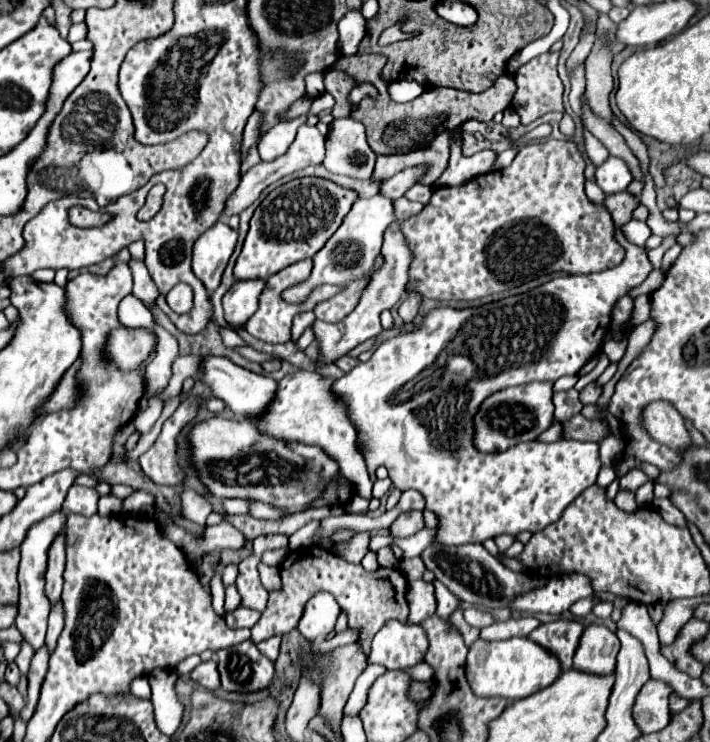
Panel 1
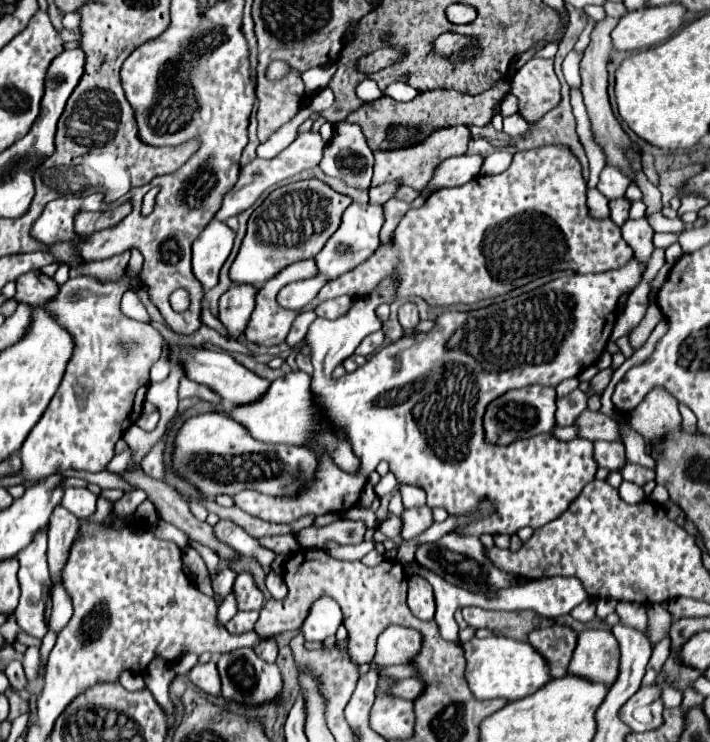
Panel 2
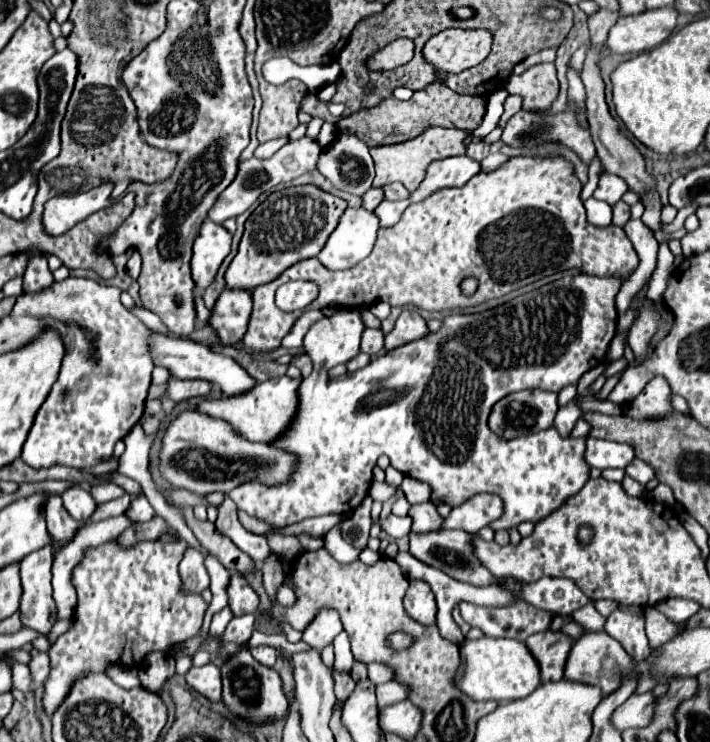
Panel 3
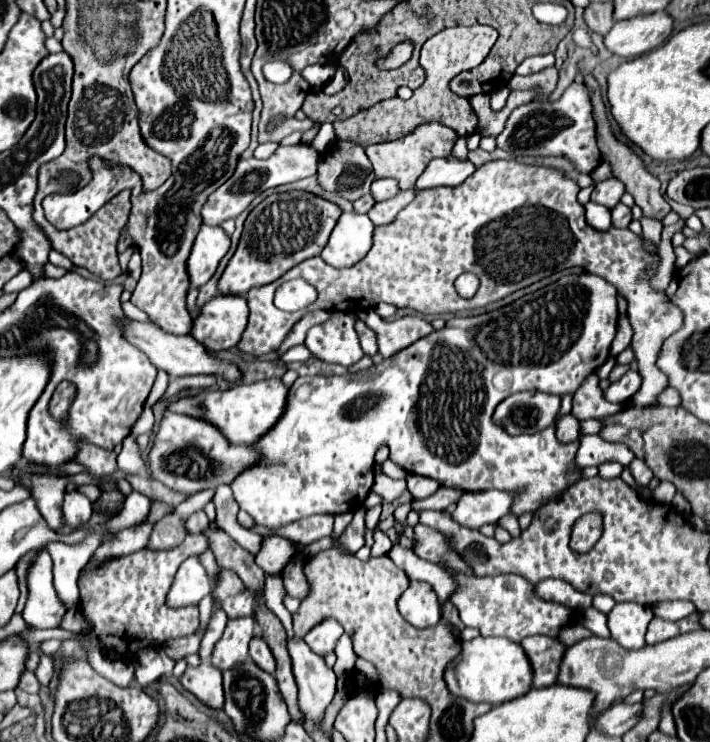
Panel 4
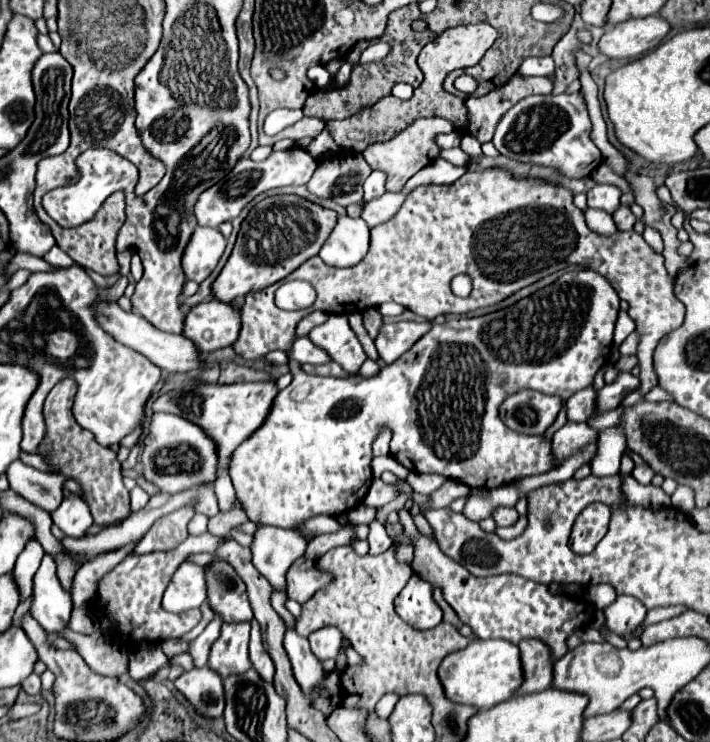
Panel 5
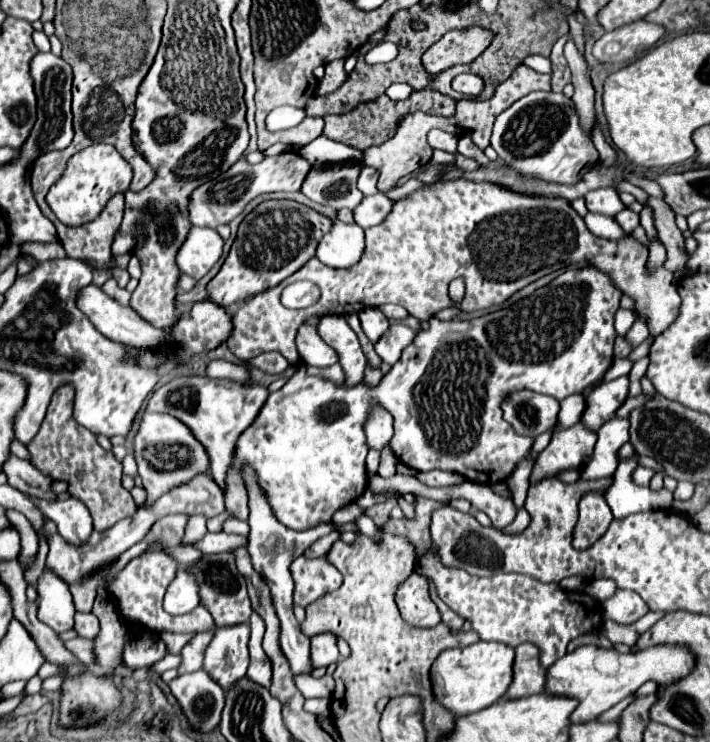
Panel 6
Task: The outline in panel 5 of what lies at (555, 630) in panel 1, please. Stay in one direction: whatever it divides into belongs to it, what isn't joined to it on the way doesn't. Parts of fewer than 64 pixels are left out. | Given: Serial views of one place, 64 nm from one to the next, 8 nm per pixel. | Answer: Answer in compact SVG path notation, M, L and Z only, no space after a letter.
M522 640L520 662L522 662L522 684L516 694L532 694L550 688L552 684L552 662L548 660L548 648L538 640Z

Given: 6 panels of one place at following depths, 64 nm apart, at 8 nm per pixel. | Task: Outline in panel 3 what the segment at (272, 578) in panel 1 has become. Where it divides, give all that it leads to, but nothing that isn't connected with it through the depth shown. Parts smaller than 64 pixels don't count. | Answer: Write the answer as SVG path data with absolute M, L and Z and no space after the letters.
M283 583L278 589L276 599L281 605L291 606L295 603L296 596L293 590L291 590L285 583Z

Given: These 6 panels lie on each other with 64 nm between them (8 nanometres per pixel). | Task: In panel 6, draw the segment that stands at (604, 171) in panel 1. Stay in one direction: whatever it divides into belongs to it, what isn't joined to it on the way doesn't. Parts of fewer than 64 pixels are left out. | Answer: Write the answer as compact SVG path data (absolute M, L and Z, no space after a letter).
M598 188L584 196L586 208L592 214L604 214L604 216L616 216L620 210L624 210L622 200L618 198L618 192L614 188Z

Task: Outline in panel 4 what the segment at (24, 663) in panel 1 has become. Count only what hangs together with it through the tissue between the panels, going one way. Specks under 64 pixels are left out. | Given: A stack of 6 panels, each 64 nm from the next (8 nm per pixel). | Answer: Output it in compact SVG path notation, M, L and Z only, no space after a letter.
M41 654L38 670L36 670L36 678L40 680L42 686L48 686L52 676L54 676L52 659L45 654Z

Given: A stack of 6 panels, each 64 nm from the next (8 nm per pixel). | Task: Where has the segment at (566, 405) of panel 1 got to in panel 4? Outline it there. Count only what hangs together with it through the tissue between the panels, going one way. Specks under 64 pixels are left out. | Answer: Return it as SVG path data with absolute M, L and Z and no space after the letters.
M572 414L560 418L560 420L556 422L556 438L558 438L558 442L562 442L562 444L578 442L578 440L582 438L580 422L578 422Z

